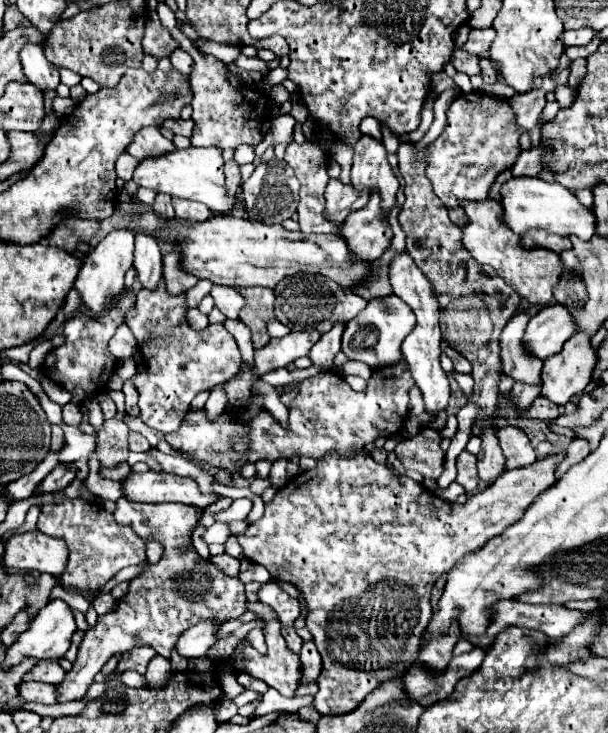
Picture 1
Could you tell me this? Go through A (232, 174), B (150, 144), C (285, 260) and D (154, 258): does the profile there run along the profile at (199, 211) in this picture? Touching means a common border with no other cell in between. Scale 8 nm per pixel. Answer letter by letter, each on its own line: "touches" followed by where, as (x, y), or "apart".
A: apart
B: apart
C: touches (193, 220)
D: apart

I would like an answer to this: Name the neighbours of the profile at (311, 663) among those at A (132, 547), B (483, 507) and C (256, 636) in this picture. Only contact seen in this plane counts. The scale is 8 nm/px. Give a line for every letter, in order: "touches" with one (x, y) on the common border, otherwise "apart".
A: apart
B: touches (320, 657)
C: apart

